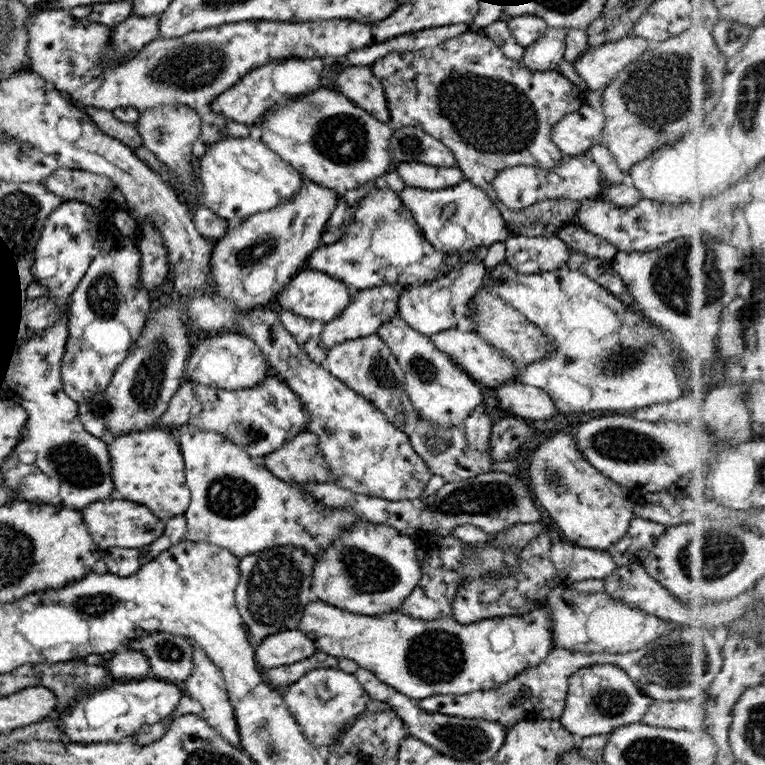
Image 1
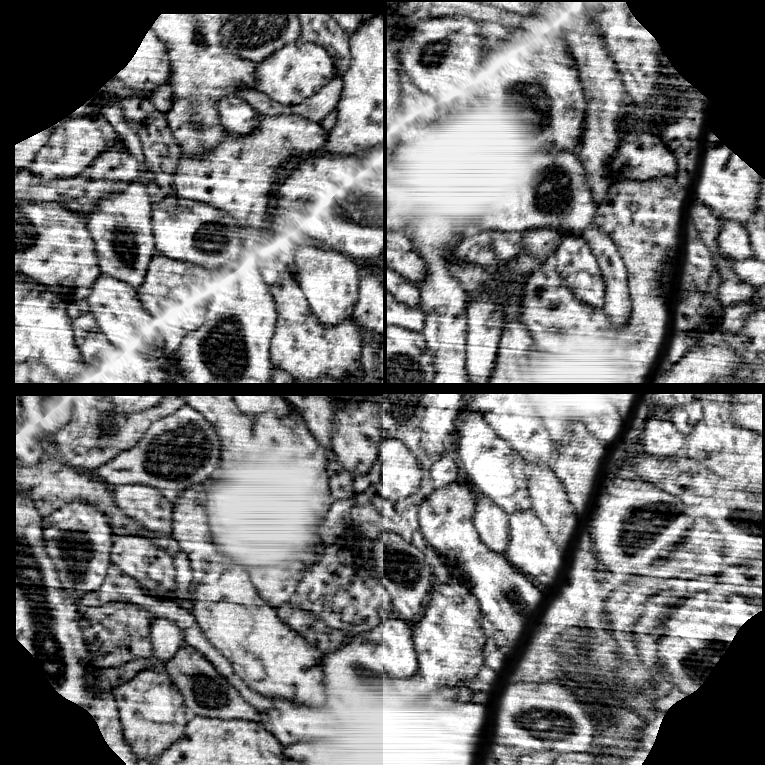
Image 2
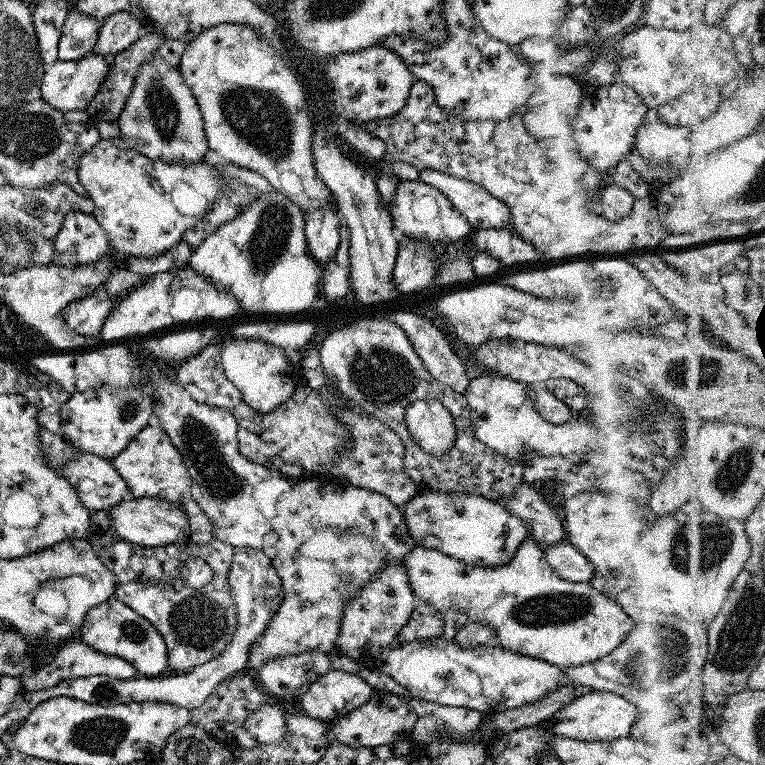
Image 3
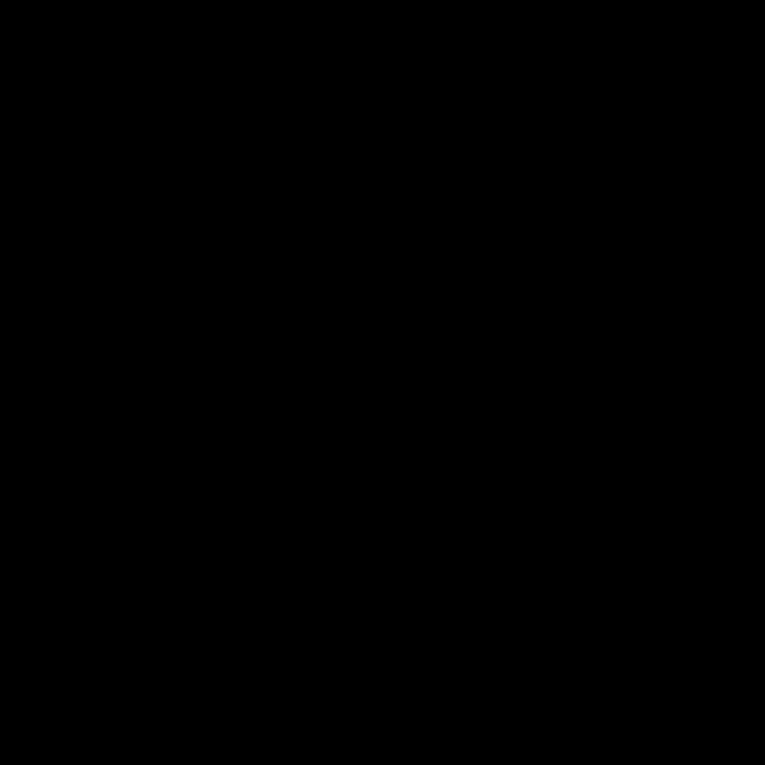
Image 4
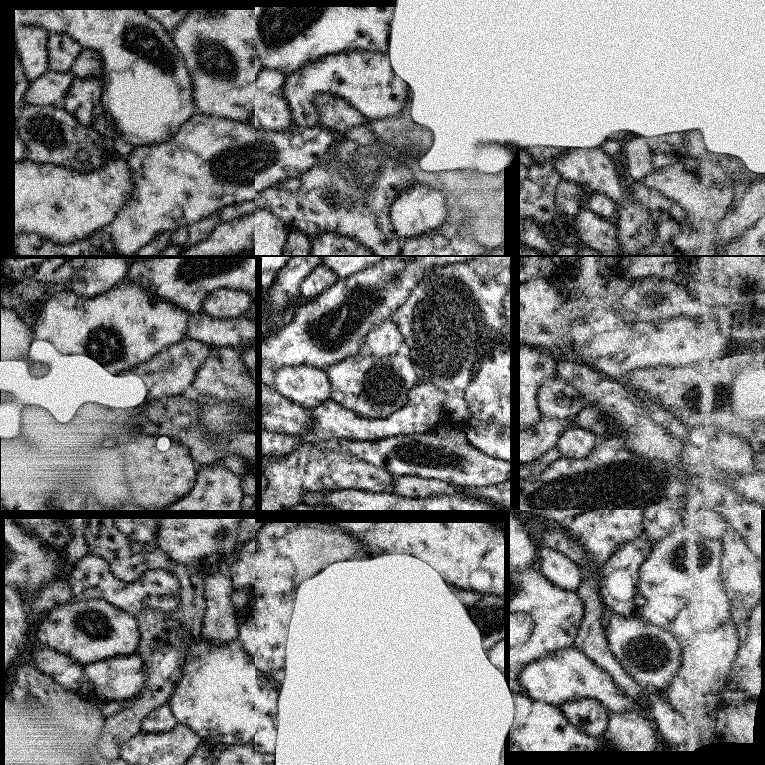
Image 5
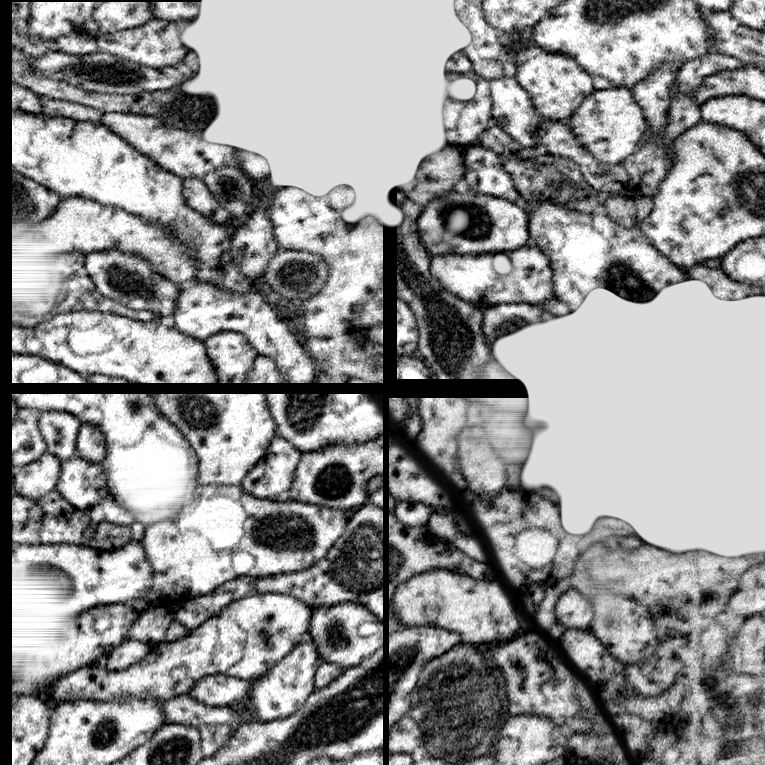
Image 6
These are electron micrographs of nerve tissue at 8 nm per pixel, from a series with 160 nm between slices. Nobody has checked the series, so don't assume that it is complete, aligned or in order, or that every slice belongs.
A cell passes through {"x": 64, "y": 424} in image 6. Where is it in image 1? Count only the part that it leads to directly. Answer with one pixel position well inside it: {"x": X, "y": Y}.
{"x": 109, "y": 14}

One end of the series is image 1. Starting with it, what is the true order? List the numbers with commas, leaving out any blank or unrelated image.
1, 2, 3, 5, 6

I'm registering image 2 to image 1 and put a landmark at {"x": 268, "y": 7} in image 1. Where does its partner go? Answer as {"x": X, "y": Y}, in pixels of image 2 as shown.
{"x": 606, "y": 45}

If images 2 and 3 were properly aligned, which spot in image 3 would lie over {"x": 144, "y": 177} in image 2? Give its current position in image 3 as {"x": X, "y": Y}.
{"x": 47, "y": 407}

